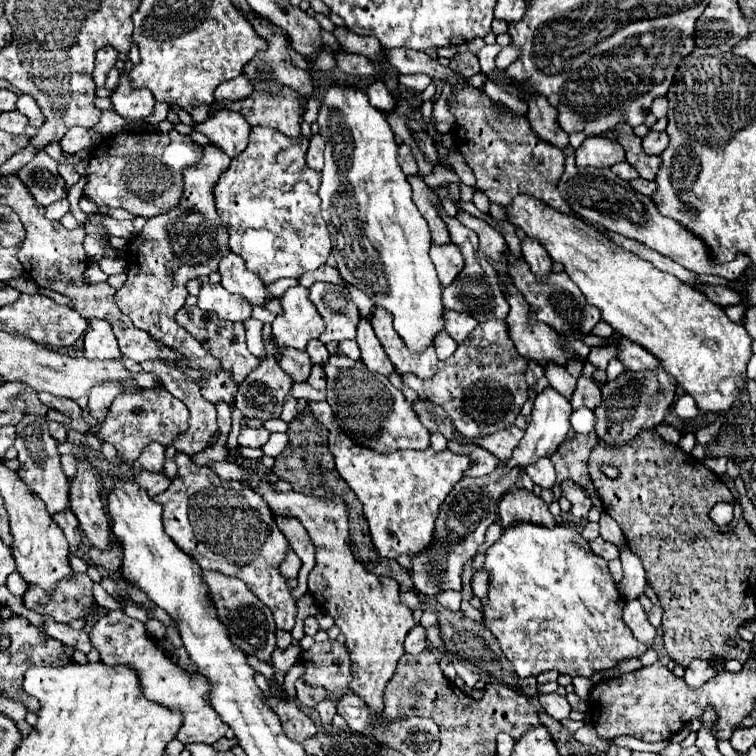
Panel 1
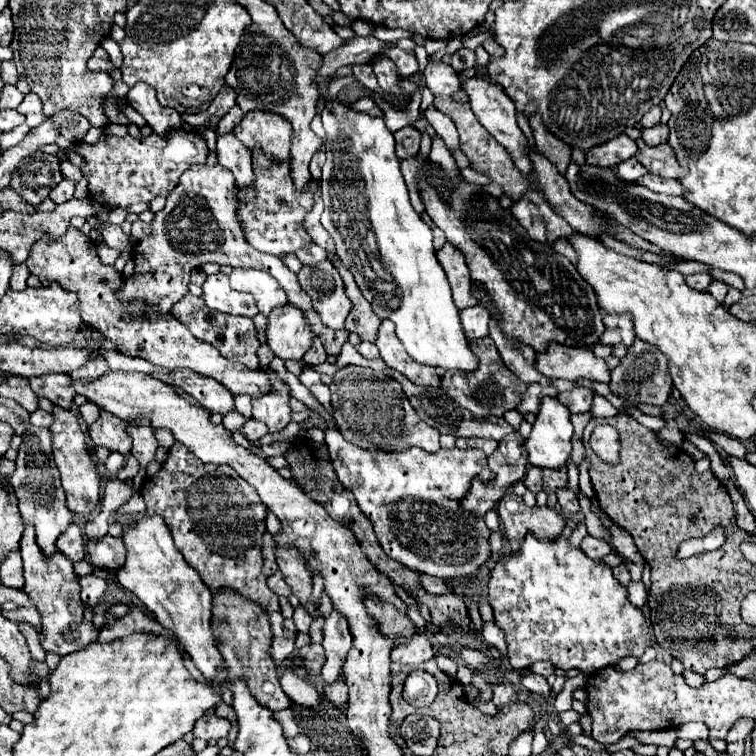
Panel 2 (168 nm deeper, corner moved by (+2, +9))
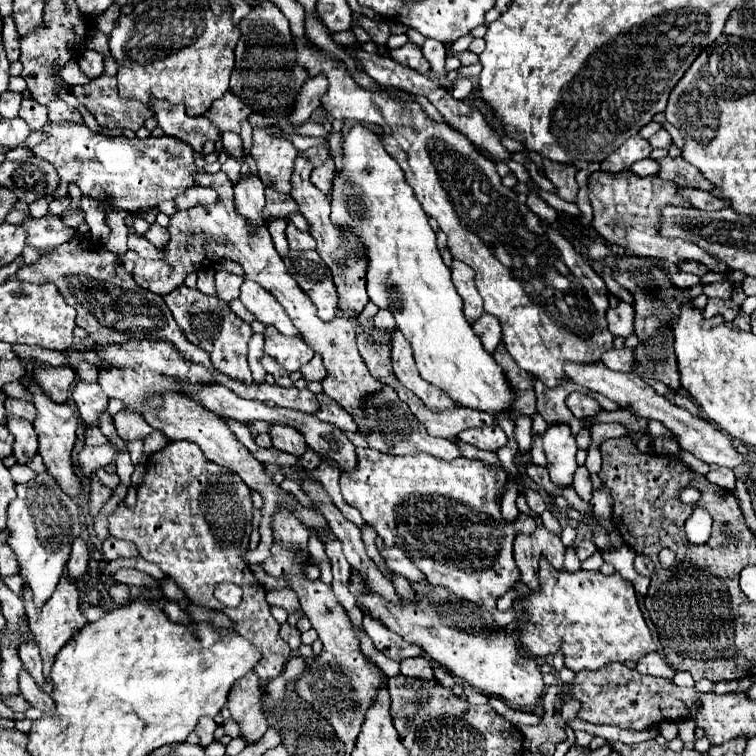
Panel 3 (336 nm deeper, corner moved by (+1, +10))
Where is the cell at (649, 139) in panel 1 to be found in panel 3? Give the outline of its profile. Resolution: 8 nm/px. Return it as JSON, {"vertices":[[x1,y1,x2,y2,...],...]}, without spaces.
{"vertices":[[661,128,657,134,653,134,653,136,649,138,649,144,651,144,653,148,669,148,669,146,673,144,673,140,671,140,669,132]]}

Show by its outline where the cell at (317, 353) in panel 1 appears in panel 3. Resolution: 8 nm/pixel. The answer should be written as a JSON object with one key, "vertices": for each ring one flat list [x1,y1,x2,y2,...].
{"vertices":[[315,354,311,358,311,362,307,362,305,366,301,366,301,374,303,374,305,380,323,380,327,372,325,372,325,366,321,362,321,356]]}

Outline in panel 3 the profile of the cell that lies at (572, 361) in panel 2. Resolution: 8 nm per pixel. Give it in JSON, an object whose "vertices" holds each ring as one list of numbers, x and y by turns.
{"vertices":[[565,362,565,374,577,382,579,386,591,388,603,396,607,396,609,400,617,402,621,408,629,410,631,414,639,416,639,418,653,418,663,422,671,432,675,432,679,436,679,444,691,452,695,458,707,462,707,464,717,464,717,466,725,466,725,468,739,468,745,460,743,456,735,450,735,446,731,444,731,440,727,440,727,434,717,430,711,422,703,420,703,418,695,418,691,416,687,410,677,408,669,398,659,396,649,384,645,384,639,376,635,374,623,374,623,372,613,372,609,370,603,362,593,362,593,364,577,364,577,362]]}

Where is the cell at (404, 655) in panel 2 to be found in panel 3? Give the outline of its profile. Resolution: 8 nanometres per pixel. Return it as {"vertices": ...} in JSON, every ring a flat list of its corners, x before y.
{"vertices":[[423,656,405,658,399,664,401,664,401,674,405,674,405,676,413,676,413,678,433,678,431,662,427,658,423,658]]}

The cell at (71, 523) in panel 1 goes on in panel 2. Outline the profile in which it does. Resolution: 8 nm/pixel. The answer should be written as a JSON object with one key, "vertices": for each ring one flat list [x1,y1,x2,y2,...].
{"vertices":[[70,525,66,529,66,533,60,535,56,547,72,563,78,563,78,561,86,559,86,541,84,541,84,533,82,533,82,529,78,525]]}

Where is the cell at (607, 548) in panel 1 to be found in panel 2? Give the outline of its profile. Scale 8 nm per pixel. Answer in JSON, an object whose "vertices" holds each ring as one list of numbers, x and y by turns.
{"vertices":[[590,535,584,537,580,549,582,549,590,559,602,559,602,557,606,557,606,555,610,553,610,547,608,547,602,539,596,539,596,537,590,537]]}

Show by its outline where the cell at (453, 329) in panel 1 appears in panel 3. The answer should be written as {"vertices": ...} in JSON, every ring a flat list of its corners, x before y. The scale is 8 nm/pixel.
{"vertices":[[487,312,481,314,473,322,473,330,479,336,479,340,487,352,493,352,497,348,497,344,501,342,501,326,493,314,487,314]]}

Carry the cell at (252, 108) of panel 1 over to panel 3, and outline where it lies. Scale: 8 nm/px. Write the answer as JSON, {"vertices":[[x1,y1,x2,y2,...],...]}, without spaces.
{"vertices":[[255,126,251,156,257,164,259,178,265,182,265,186,273,186,283,194,289,194,293,158,297,156,297,148,279,132,271,132,271,126]]}

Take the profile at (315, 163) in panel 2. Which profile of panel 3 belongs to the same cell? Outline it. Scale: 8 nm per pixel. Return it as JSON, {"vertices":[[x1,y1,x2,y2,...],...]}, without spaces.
{"vertices":[[325,158,321,166,317,166,313,172,311,172,311,182,321,188,321,192,329,192,331,190,331,182,333,182,333,176,335,176,335,162,333,158]]}

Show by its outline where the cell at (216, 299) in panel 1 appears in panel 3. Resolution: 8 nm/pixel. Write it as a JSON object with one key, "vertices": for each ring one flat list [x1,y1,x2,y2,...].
{"vertices":[[217,272,215,274,215,290,217,290,217,298,221,298,223,302,231,302,235,298,239,298,239,286,241,286,243,278,229,274,229,272]]}

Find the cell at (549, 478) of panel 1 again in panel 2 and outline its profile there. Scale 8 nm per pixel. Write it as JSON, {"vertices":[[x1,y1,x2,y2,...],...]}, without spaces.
{"vertices":[[530,467,528,475,524,477,524,485,528,491,532,491,534,495,538,495,542,491,542,469,540,467]]}

